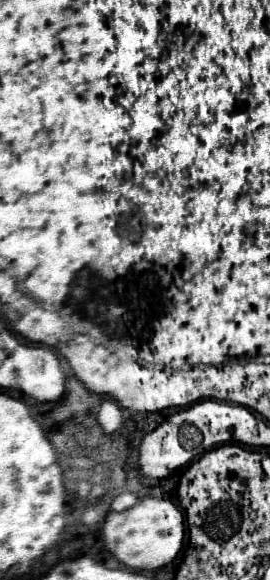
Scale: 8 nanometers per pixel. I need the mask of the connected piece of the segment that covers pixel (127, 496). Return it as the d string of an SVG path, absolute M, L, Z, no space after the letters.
M121 493L121 495L115 497L111 509L113 511L125 511L127 507L133 507L137 501L139 501L139 497L135 493Z

